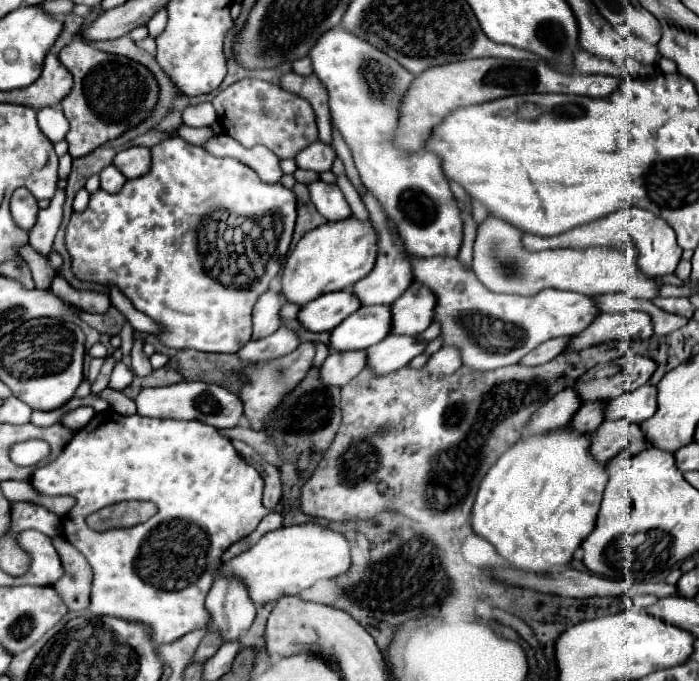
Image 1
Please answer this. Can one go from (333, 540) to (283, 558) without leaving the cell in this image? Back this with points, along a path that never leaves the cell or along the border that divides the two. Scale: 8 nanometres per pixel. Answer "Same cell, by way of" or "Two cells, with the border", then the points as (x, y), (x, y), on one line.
Same cell, by way of (308, 550)

